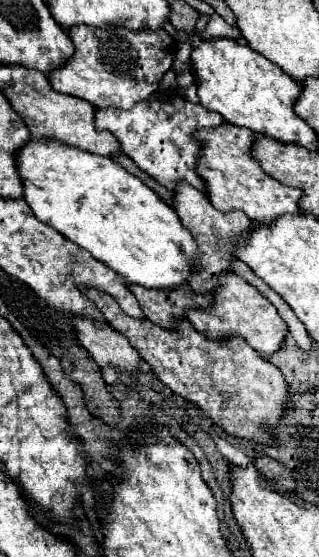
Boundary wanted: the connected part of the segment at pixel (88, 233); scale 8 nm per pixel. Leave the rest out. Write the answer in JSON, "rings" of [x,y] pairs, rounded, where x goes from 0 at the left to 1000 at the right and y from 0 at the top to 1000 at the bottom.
{"rings":[[[94,250],[94,257],[82,257],[75,268],[50,275],[50,293],[75,332],[75,357],[100,382],[257,447],[282,451],[307,469],[357,483],[401,508],[489,522],[539,522],[577,515],[614,490],[627,447],[602,418],[564,400],[564,390],[533,368],[520,368],[433,318],[382,303],[357,285],[295,278],[163,250]]]}

